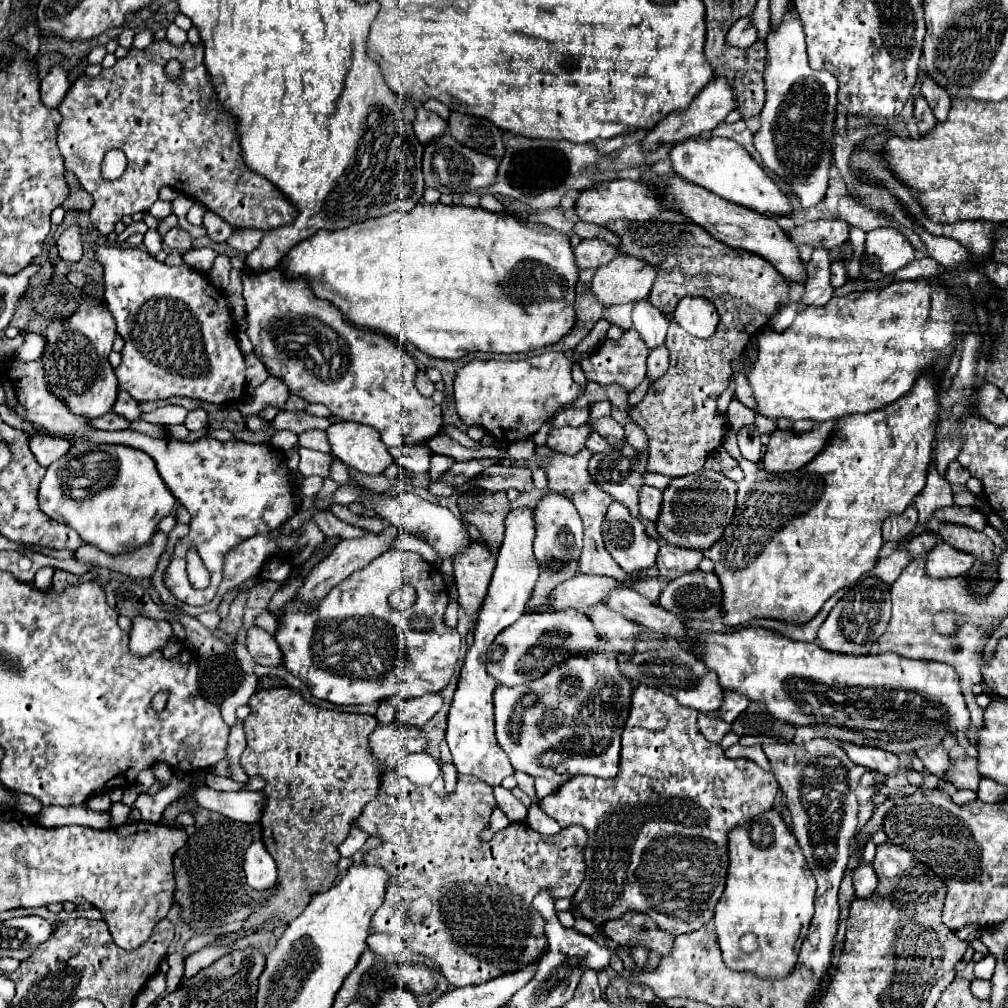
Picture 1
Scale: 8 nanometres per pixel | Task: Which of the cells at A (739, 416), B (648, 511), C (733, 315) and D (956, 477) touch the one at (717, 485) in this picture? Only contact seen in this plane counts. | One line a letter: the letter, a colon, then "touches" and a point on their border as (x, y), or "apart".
A: apart
B: touches (660, 507)
C: touches (687, 474)
D: apart

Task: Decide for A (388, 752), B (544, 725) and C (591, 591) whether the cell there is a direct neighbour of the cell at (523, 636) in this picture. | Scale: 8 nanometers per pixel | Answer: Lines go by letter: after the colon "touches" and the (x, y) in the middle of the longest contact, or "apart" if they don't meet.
A: apart
B: touches (563, 660)
C: touches (566, 607)

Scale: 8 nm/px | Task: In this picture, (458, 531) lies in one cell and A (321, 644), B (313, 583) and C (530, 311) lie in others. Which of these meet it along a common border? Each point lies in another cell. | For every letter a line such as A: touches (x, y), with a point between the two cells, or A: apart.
A: touches (442, 576)
B: touches (395, 525)
C: apart

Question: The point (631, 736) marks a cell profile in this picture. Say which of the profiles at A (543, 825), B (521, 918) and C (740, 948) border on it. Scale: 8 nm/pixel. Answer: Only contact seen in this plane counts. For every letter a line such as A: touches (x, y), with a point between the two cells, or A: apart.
A: touches (549, 816)
B: touches (583, 852)
C: touches (728, 857)

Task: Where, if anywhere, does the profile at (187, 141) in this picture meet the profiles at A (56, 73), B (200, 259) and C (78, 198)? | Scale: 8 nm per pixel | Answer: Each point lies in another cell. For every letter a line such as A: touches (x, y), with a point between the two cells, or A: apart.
A: touches (64, 97)
B: apart
C: touches (82, 186)

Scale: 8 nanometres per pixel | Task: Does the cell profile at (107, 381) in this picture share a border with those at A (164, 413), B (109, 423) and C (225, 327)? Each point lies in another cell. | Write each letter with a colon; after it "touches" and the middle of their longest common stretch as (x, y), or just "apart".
A: apart
B: touches (100, 416)
C: touches (113, 317)

